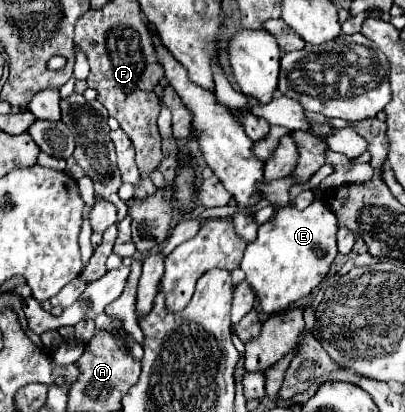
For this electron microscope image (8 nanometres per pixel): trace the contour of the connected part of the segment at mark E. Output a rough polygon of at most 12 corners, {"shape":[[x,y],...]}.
{"shape":[[323,201],[279,209],[241,269],[265,313],[309,295],[337,257]]}

